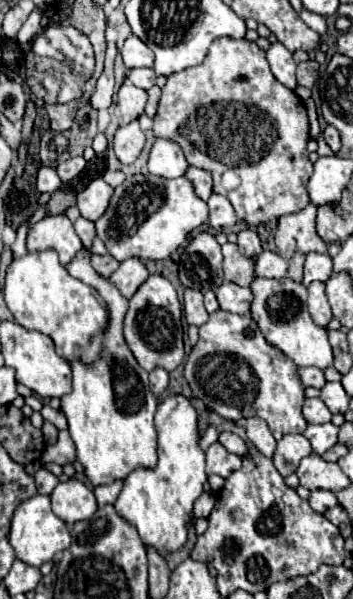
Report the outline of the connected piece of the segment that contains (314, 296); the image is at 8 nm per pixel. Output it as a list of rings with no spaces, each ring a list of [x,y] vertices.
[[[322,281],[308,285],[308,309],[318,327],[328,327],[328,323],[332,319],[332,309],[328,305]]]

